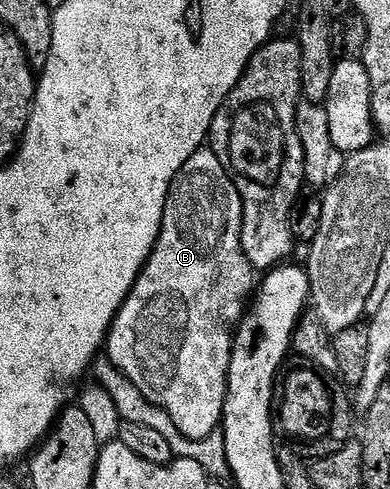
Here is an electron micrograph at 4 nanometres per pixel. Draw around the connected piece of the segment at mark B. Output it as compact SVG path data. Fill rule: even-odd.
M205 146L198 149L188 159L186 166L182 166L182 170L170 186L164 207L162 226L160 227L160 237L156 240L154 250L147 263L144 264L140 277L136 279L136 285L132 287L132 292L126 298L124 305L120 307L120 312L112 324L112 331L108 333L106 341L107 359L123 370L126 378L130 378L130 382L134 382L134 386L138 386L138 390L142 390L142 394L150 403L166 410L166 414L170 414L174 426L178 426L178 430L182 430L182 434L186 434L186 438L191 440L204 440L221 427L224 418L224 403L228 393L228 371L232 357L232 342L237 327L244 319L244 313L249 307L250 297L258 284L258 273L250 266L250 262L242 250L243 217L244 207L242 206L242 198L238 194L238 186L232 181L232 176L226 170L226 166L222 166L218 154L214 154L211 147Z

